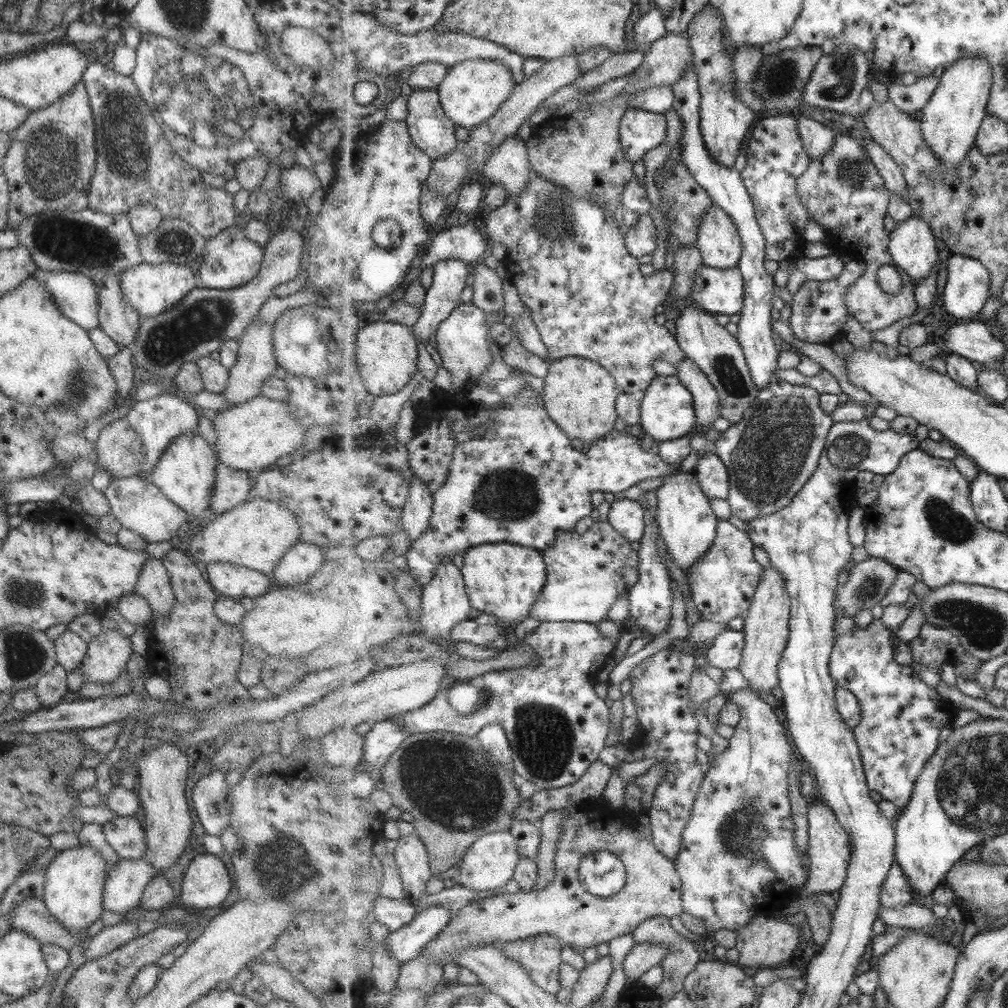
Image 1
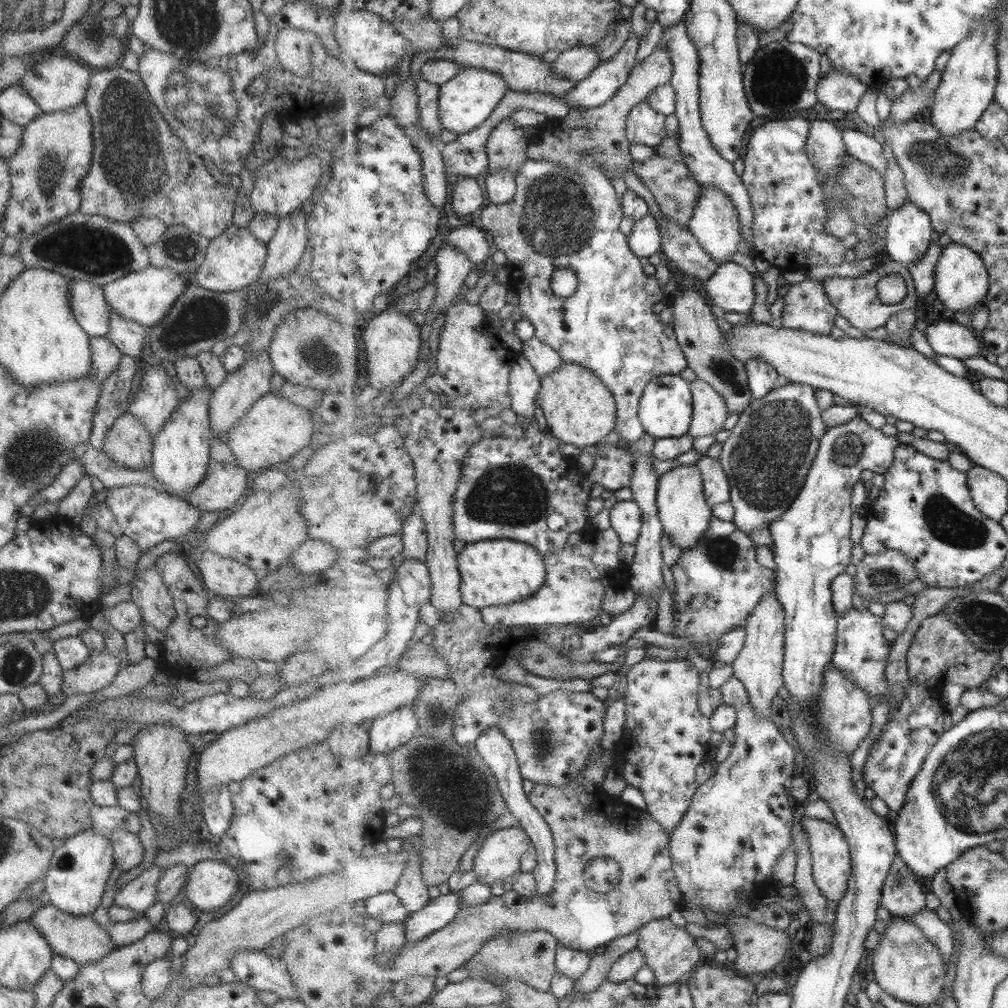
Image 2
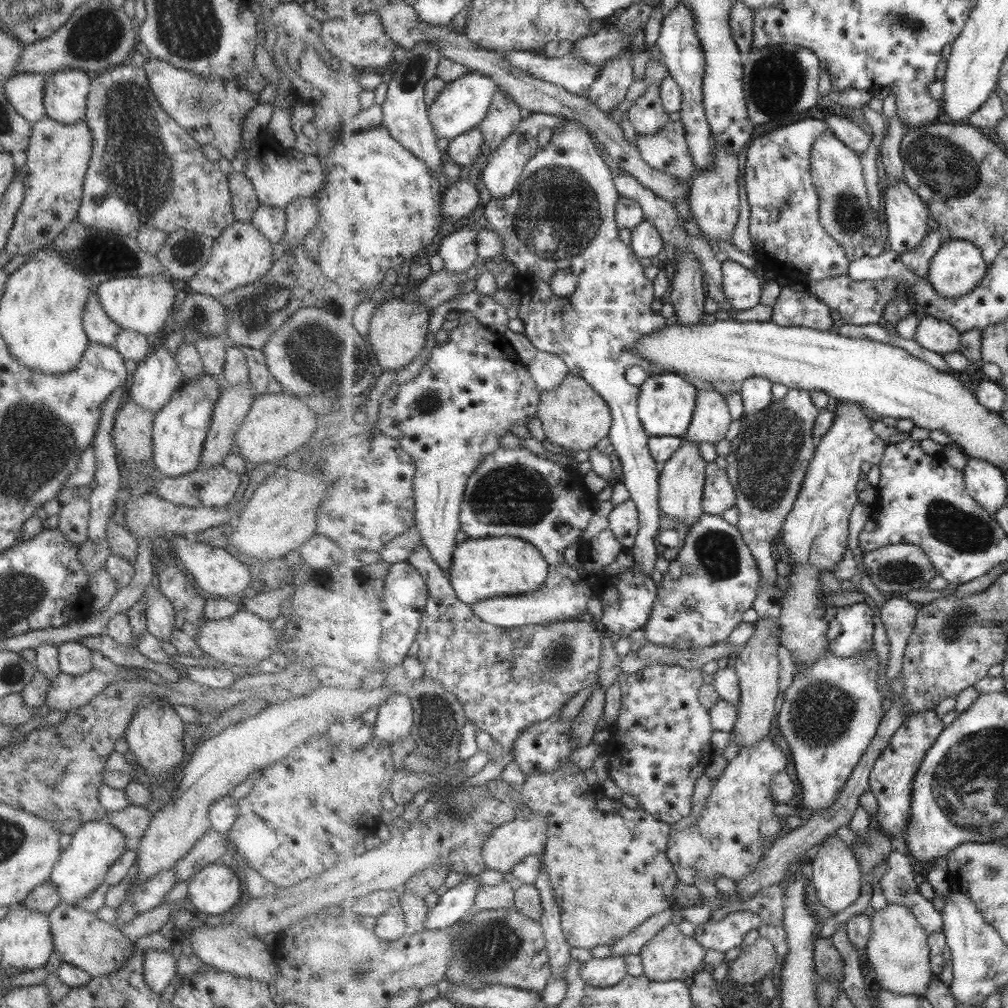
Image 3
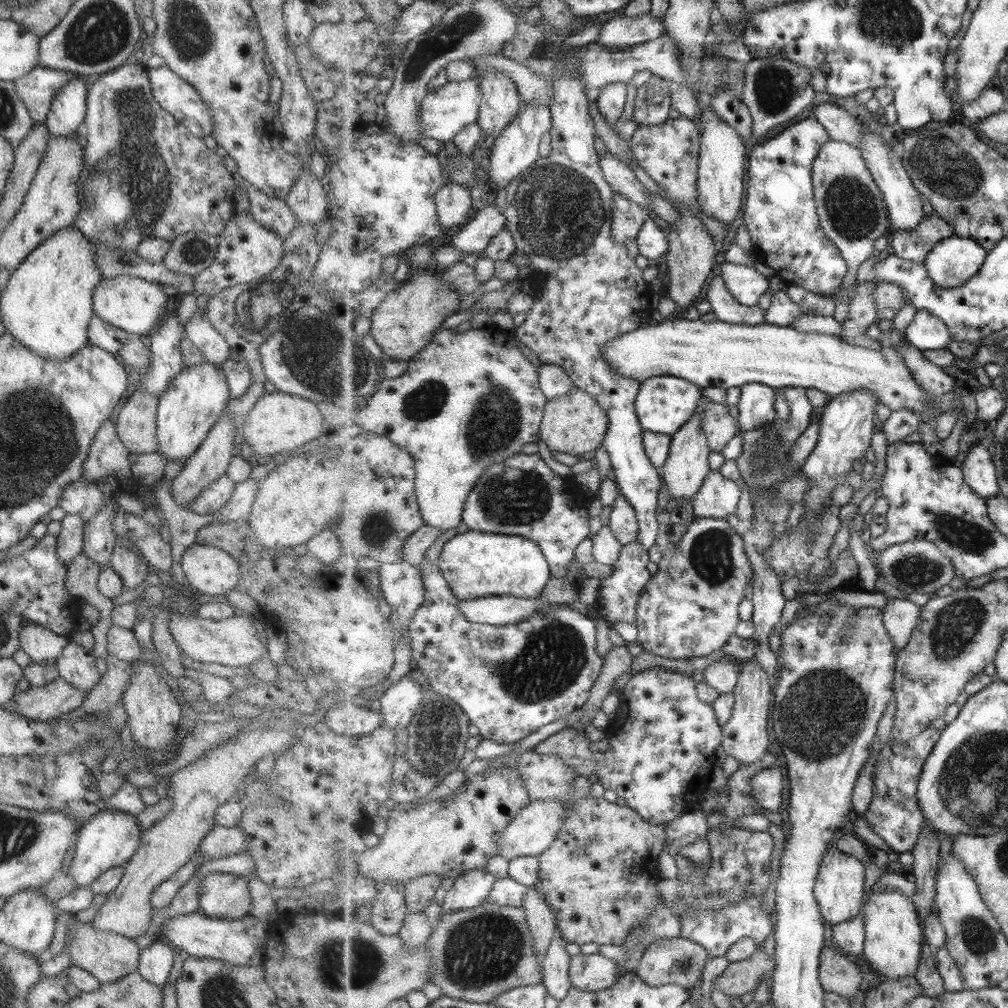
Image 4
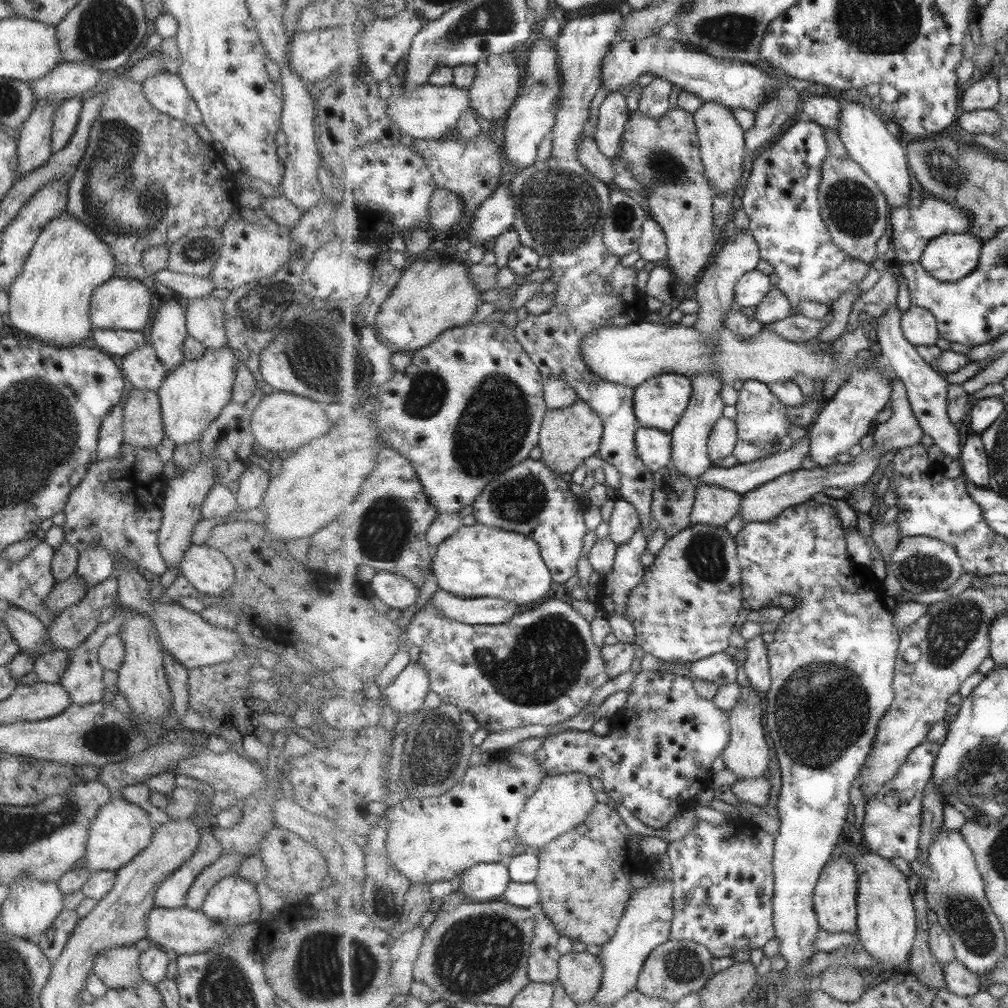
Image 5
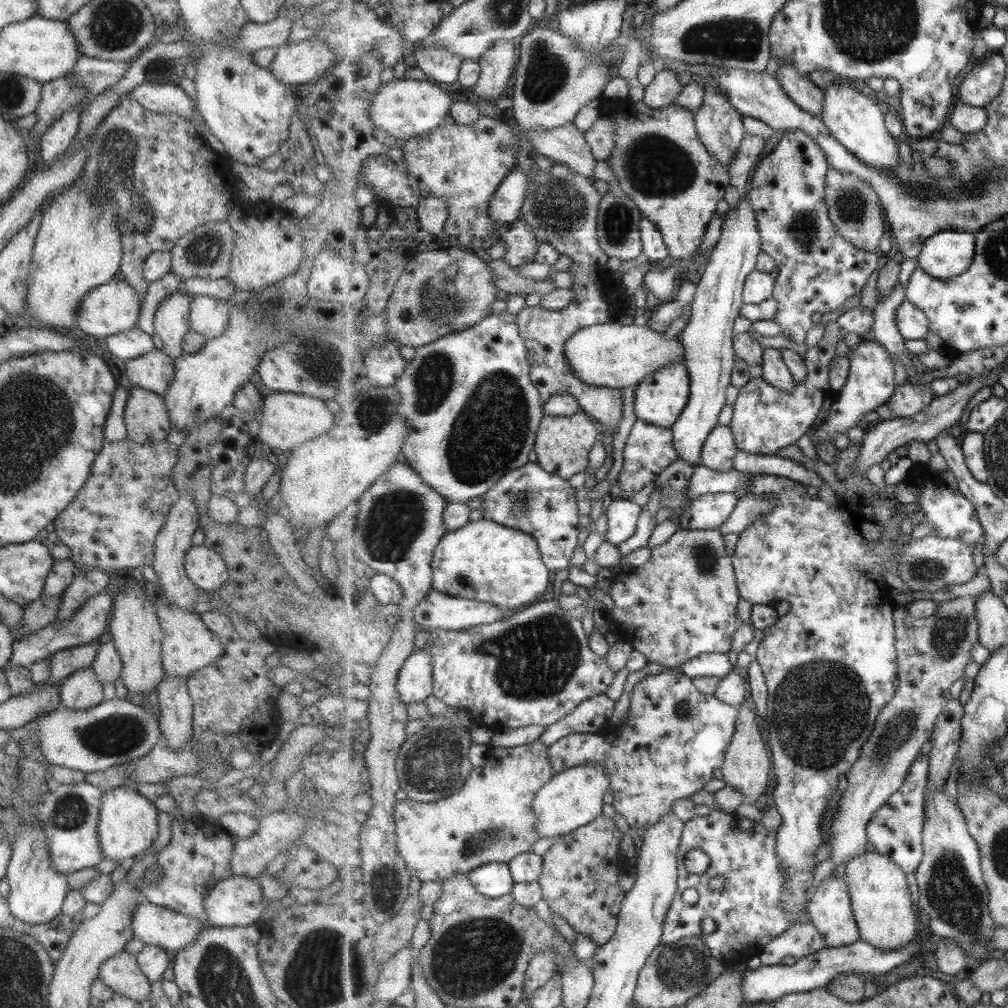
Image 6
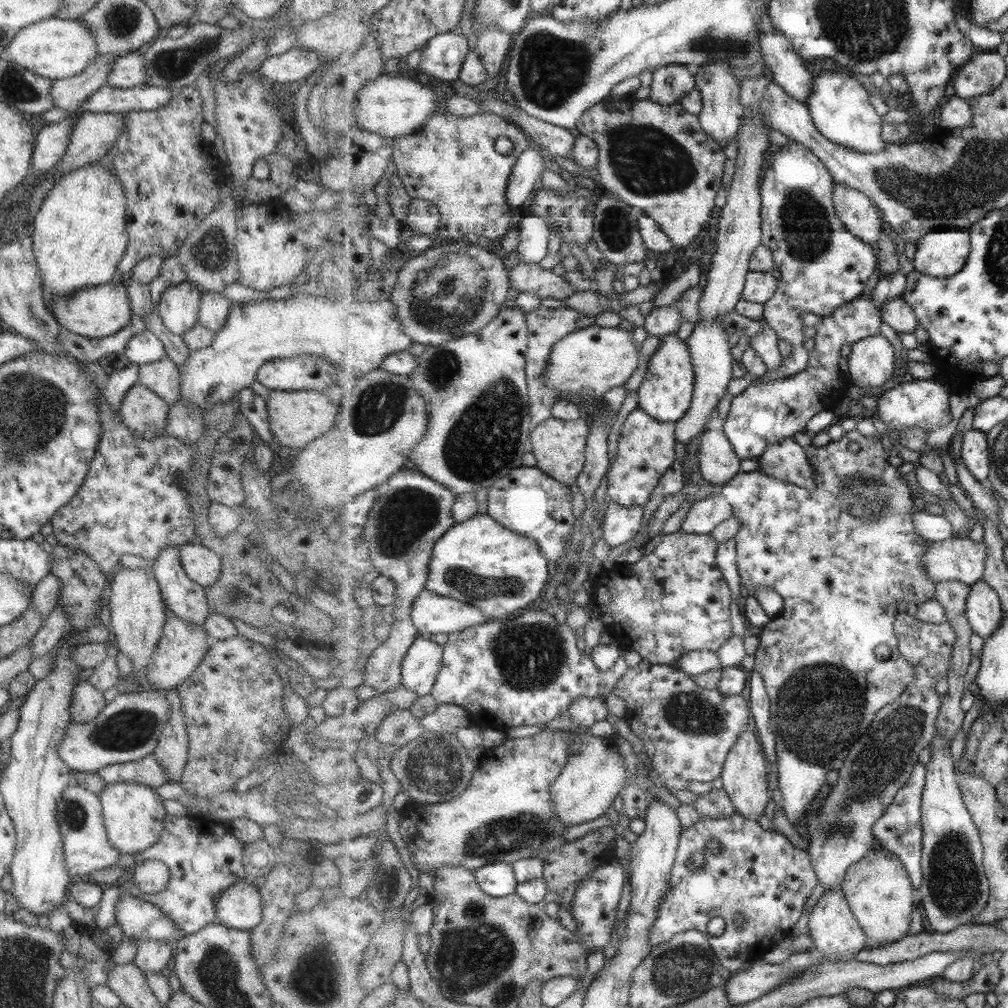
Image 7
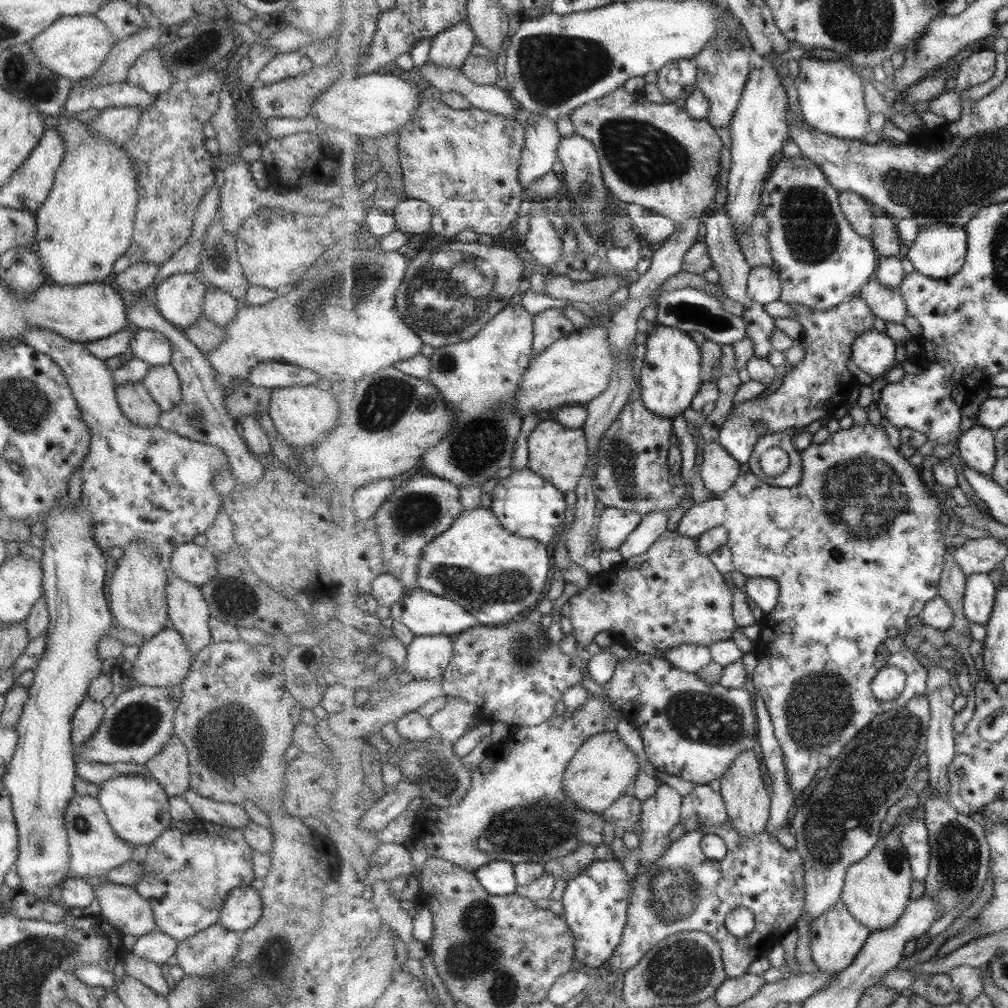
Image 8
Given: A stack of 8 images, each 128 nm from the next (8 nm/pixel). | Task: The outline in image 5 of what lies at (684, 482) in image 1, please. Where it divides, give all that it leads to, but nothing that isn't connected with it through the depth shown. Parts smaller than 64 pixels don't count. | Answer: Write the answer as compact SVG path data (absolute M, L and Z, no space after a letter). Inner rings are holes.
M695 375L691 379L694 393L690 405L683 413L679 424L670 433L673 435L674 444L673 464L679 472L697 484L698 478L714 464L710 459L708 442L714 426L718 424L720 418L724 417L726 406L721 398L724 382L719 375Z

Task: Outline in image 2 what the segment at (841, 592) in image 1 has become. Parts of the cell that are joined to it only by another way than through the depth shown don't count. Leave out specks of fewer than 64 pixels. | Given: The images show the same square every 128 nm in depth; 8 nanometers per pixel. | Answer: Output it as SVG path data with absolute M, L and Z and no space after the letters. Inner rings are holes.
M897 550L866 555L856 569L855 594L865 603L869 603L874 596L905 589L905 586L919 579L915 564Z

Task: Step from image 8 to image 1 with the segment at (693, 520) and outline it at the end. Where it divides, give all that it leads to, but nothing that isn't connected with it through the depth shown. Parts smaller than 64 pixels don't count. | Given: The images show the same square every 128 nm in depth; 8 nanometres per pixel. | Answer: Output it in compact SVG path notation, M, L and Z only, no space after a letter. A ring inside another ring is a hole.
M714 452L697 460L694 472L703 492L711 499L727 500L730 497L731 477L727 465Z

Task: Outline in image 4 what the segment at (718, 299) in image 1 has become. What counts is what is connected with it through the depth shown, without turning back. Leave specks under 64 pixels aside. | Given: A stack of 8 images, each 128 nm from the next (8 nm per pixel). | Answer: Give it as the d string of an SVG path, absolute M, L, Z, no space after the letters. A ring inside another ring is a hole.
M728 261L723 262L721 266L721 276L727 288L743 306L757 306L757 302L770 290L769 277L754 266L734 264Z

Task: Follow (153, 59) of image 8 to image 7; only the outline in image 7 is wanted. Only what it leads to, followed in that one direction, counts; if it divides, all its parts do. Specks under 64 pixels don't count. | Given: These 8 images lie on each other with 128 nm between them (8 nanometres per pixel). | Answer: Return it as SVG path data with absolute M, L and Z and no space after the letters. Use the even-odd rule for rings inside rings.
M138 51L115 58L107 73L107 85L116 88L133 88L145 85L143 56Z

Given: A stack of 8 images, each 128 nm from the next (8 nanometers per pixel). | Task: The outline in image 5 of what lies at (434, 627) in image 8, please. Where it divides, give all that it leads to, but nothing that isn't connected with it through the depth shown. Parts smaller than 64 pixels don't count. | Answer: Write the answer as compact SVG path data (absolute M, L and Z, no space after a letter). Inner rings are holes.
M438 589L432 597L438 612L453 622L471 625L498 625L517 614L519 605L499 598L458 598L445 590Z

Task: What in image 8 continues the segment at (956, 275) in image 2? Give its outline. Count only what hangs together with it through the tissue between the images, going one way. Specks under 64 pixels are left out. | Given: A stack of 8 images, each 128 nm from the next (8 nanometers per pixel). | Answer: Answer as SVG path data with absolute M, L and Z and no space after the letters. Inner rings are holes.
M944 222L919 227L918 235L907 252L908 260L917 272L935 280L959 274L966 264L969 235L963 225Z

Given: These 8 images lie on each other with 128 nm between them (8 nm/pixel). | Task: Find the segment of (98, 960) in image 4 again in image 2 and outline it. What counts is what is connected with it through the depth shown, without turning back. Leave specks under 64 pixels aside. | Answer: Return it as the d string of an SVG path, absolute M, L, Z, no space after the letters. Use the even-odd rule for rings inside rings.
M47 902L41 908L36 908L27 920L43 935L54 954L66 956L80 966L101 960L117 947L110 939L109 925L96 921L92 913L70 916Z

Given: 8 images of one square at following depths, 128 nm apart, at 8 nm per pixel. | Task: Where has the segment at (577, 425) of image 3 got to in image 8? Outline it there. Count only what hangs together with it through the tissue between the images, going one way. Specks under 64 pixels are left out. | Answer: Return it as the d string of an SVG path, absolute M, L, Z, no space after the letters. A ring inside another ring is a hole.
M555 419L541 421L528 438L529 468L541 478L552 482L563 494L576 491L590 464L590 448L584 428L571 429Z

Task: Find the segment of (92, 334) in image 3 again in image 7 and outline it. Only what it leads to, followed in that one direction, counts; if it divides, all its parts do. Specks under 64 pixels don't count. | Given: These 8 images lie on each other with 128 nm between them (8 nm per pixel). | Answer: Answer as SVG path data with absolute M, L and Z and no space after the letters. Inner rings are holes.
M147 329L131 335L131 338L126 342L123 353L129 363L135 364L155 362L166 356L160 340Z

